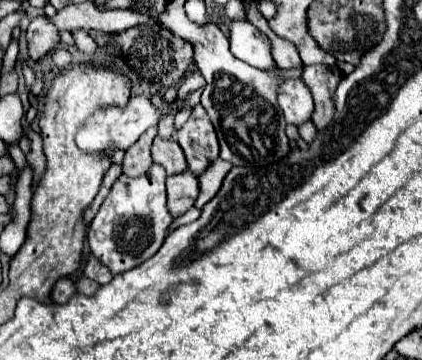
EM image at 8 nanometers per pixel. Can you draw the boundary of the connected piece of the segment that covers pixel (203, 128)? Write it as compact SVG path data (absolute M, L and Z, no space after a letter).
M201 104L193 108L191 118L177 130L177 142L183 148L187 166L193 174L205 172L205 168L209 168L209 162L217 160L217 134Z

